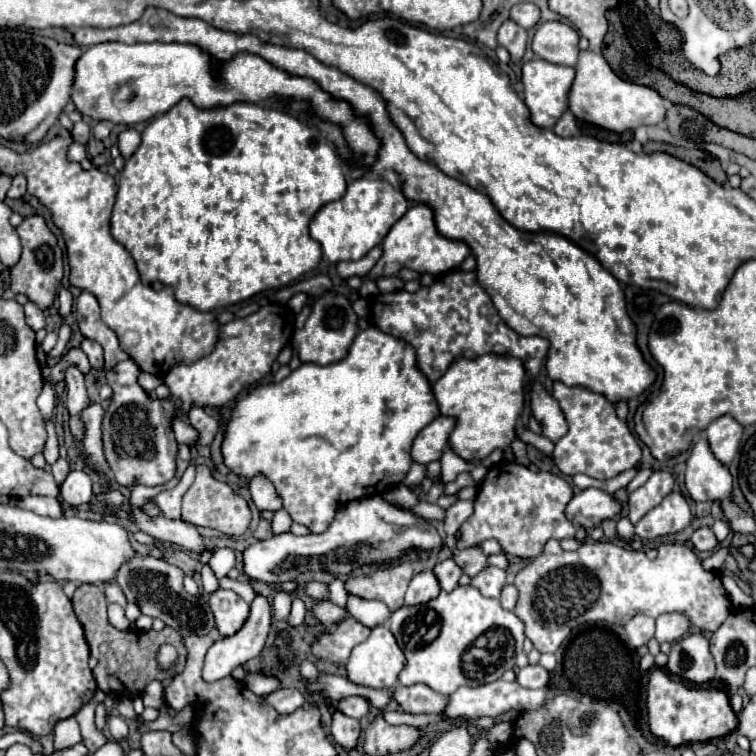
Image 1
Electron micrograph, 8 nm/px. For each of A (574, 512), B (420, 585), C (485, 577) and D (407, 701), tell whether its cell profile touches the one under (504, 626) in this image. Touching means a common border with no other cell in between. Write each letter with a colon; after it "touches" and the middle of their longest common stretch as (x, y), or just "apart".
A: apart
B: touches (425, 602)
C: touches (482, 593)
D: touches (425, 685)

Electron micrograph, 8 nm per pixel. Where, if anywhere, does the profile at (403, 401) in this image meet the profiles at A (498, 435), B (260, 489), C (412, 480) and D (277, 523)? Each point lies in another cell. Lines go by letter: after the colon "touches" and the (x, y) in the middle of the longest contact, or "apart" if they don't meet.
A: touches (434, 399)
B: touches (271, 483)
C: touches (407, 472)
D: touches (288, 513)

